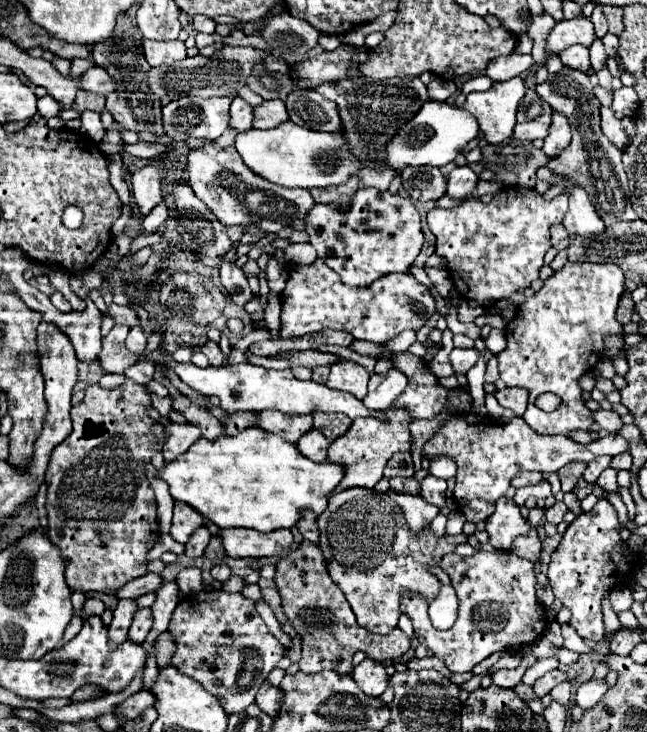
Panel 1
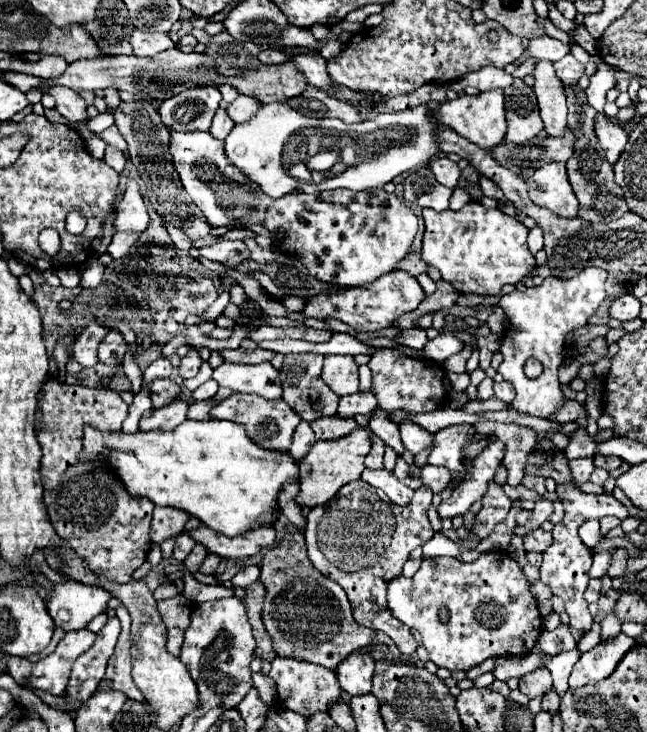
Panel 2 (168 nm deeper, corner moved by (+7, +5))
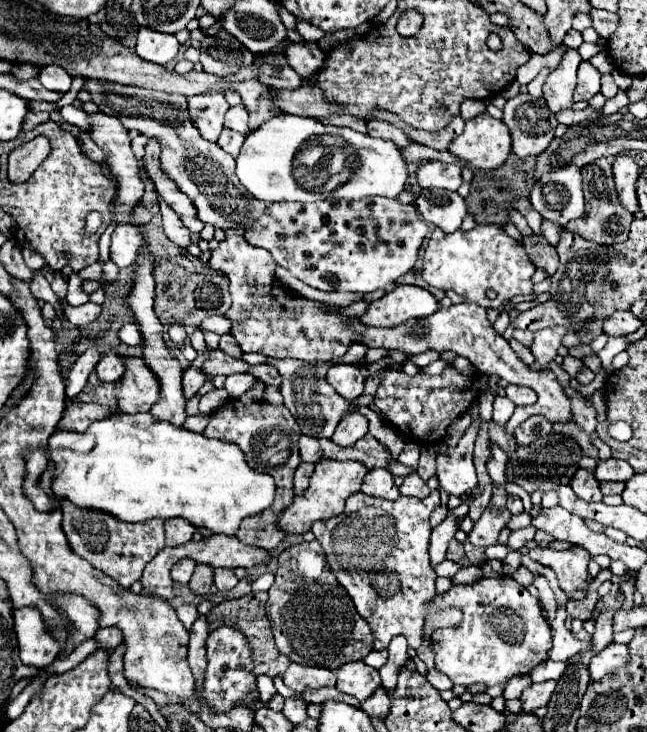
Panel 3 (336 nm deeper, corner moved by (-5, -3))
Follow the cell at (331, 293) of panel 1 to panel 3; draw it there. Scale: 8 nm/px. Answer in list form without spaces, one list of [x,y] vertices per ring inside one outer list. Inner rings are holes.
[[[396,285],[382,299],[372,301],[368,311],[358,317],[366,327],[396,327],[408,319],[428,317],[436,313],[438,301],[432,293],[414,285]]]

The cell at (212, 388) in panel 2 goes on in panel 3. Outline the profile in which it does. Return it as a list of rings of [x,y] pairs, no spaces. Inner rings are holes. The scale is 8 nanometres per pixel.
[[[214,389],[206,395],[202,395],[200,399],[200,413],[204,415],[212,415],[216,409],[220,409],[226,401],[228,401],[228,391],[226,389]]]

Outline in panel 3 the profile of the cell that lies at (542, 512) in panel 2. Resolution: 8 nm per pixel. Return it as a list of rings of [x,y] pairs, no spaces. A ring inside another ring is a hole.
[[[532,525],[524,527],[524,529],[516,529],[516,531],[512,531],[512,535],[508,539],[508,545],[512,549],[522,549],[522,547],[526,547],[528,541],[534,539],[534,535],[536,535],[536,527],[532,527]]]

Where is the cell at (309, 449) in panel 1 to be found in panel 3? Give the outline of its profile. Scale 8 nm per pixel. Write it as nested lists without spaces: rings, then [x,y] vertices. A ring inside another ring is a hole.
[[[302,435],[298,447],[300,447],[300,459],[306,463],[318,463],[322,459],[322,449],[318,445],[318,439]]]

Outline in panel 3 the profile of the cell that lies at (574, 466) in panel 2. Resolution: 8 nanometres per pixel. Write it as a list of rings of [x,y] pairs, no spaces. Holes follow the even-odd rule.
[[[582,467],[572,477],[572,489],[584,501],[602,501],[604,497],[600,491],[600,481],[594,477],[592,471],[582,469]]]

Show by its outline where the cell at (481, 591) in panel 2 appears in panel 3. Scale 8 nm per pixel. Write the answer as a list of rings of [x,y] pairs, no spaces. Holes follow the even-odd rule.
[[[510,575],[478,579],[468,585],[452,585],[446,593],[436,593],[426,605],[426,617],[456,607],[464,613],[456,629],[436,629],[432,633],[434,667],[450,677],[454,685],[484,683],[488,687],[514,675],[528,675],[538,663],[548,659],[552,631],[542,617],[540,601]]]

